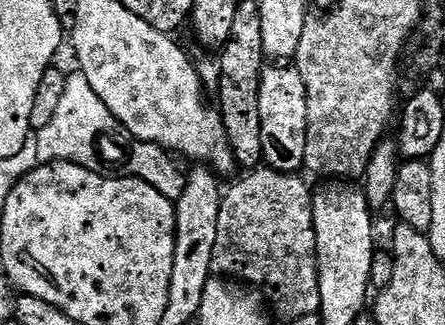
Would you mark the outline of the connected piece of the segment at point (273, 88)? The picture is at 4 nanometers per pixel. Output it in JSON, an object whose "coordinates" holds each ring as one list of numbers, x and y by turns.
{"coordinates":[[269,65,257,81,257,126,261,129,261,159,273,171,292,176,306,162,303,132,309,126,305,87,289,65]]}

